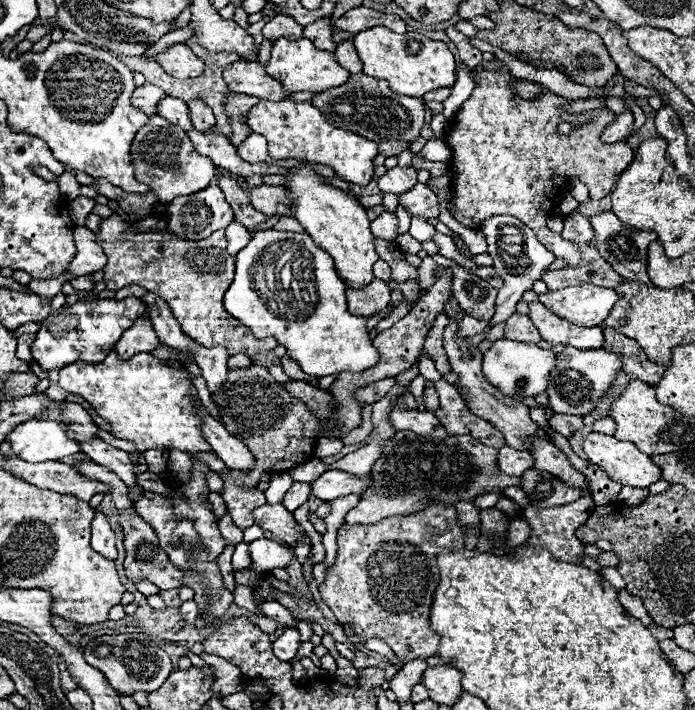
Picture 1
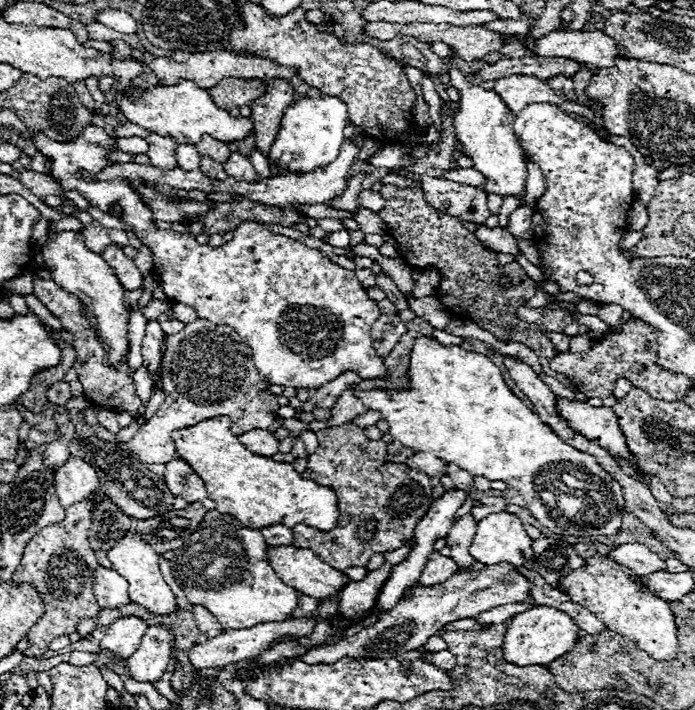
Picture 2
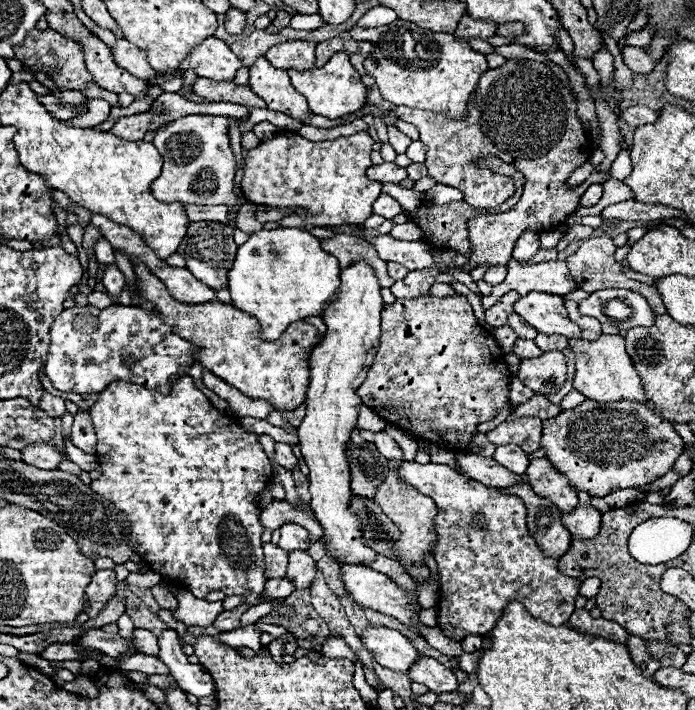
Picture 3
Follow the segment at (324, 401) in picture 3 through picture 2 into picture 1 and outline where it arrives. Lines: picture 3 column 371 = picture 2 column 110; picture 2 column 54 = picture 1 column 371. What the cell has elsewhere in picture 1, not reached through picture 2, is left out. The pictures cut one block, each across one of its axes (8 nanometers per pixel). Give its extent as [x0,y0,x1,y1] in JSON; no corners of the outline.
[286,162,378,290]

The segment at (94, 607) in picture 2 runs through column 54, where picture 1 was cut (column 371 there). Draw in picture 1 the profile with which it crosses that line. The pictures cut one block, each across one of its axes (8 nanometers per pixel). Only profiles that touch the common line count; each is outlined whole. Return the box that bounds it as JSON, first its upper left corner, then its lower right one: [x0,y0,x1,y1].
[320,506,464,662]

